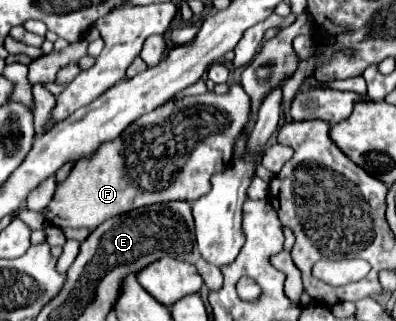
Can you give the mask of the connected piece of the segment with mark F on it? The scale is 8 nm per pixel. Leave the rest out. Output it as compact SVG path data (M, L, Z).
M232 85L228 93L204 93L196 97L184 97L182 101L168 101L156 111L142 115L120 139L112 143L104 143L92 159L80 159L68 179L56 187L56 193L50 205L42 211L46 221L56 227L72 227L72 229L96 229L110 217L116 217L124 211L132 211L136 207L172 201L172 199L188 199L190 203L200 199L210 191L210 177L222 167L228 165L234 153L234 145L244 129L250 127L250 97L242 89L242 85Z

